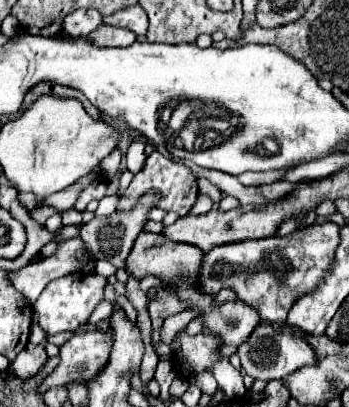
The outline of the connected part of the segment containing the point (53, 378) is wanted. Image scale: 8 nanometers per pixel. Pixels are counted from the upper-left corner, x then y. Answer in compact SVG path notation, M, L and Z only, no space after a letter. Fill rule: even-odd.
M92 329L76 333L60 347L60 365L42 381L40 391L72 381L90 381L108 363L112 351L114 331Z

